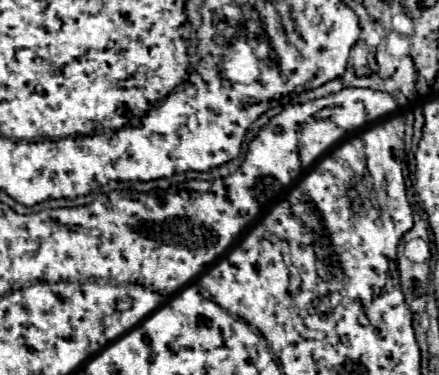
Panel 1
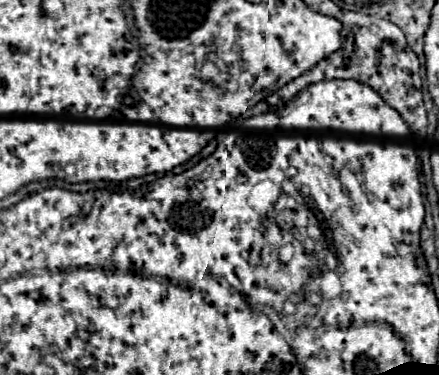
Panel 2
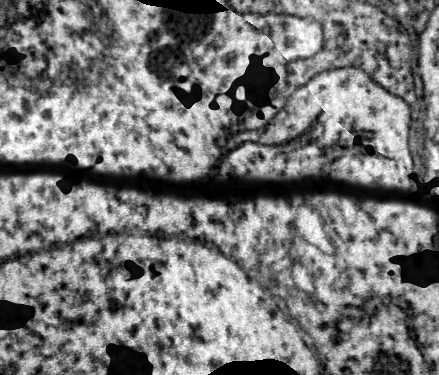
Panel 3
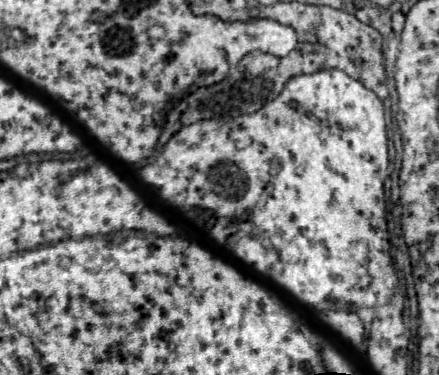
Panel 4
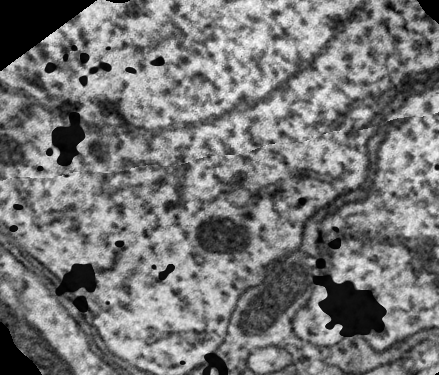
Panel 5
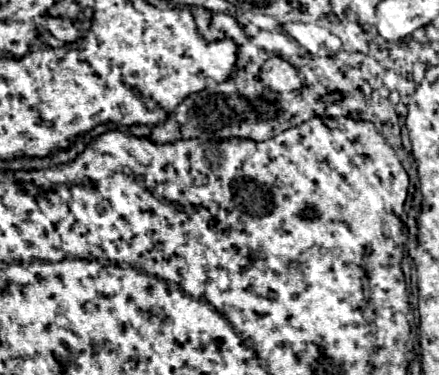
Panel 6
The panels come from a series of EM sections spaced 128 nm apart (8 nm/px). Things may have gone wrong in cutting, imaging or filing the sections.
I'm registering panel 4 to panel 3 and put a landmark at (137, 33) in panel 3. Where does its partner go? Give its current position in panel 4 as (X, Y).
(83, 18)

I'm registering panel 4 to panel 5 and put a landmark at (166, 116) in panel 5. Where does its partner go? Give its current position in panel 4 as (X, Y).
(215, 267)

